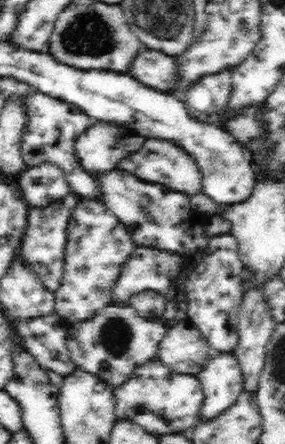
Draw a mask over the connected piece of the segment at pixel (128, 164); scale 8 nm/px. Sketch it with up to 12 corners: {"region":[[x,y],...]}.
{"region":[[146,138],[117,170],[144,181],[201,191],[201,174],[186,151]]}

